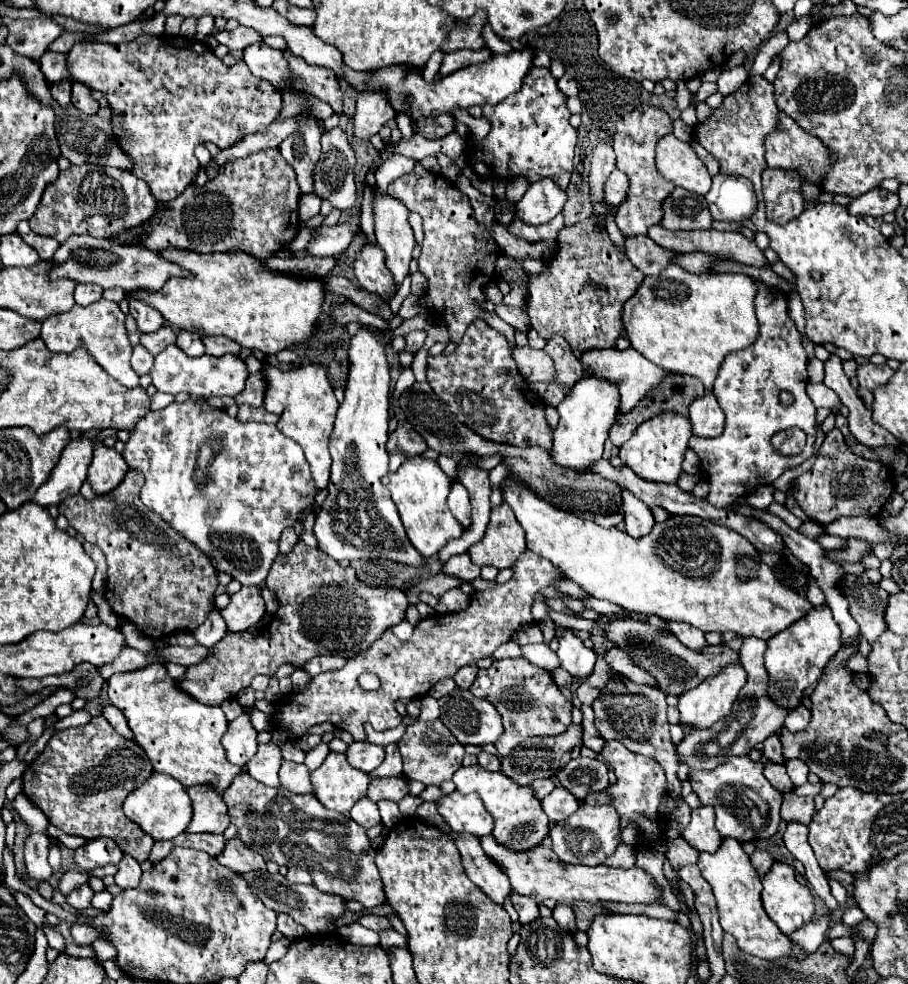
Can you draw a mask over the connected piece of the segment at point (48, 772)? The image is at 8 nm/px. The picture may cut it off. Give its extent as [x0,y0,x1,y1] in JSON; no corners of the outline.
[22,715,154,863]

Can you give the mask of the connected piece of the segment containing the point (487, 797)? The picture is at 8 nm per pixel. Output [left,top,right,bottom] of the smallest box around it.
[454,765,548,851]

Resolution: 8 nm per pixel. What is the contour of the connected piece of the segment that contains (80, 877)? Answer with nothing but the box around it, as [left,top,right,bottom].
[58,869,88,895]

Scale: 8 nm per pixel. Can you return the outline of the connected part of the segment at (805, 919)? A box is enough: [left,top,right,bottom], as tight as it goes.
[762,861,814,935]

